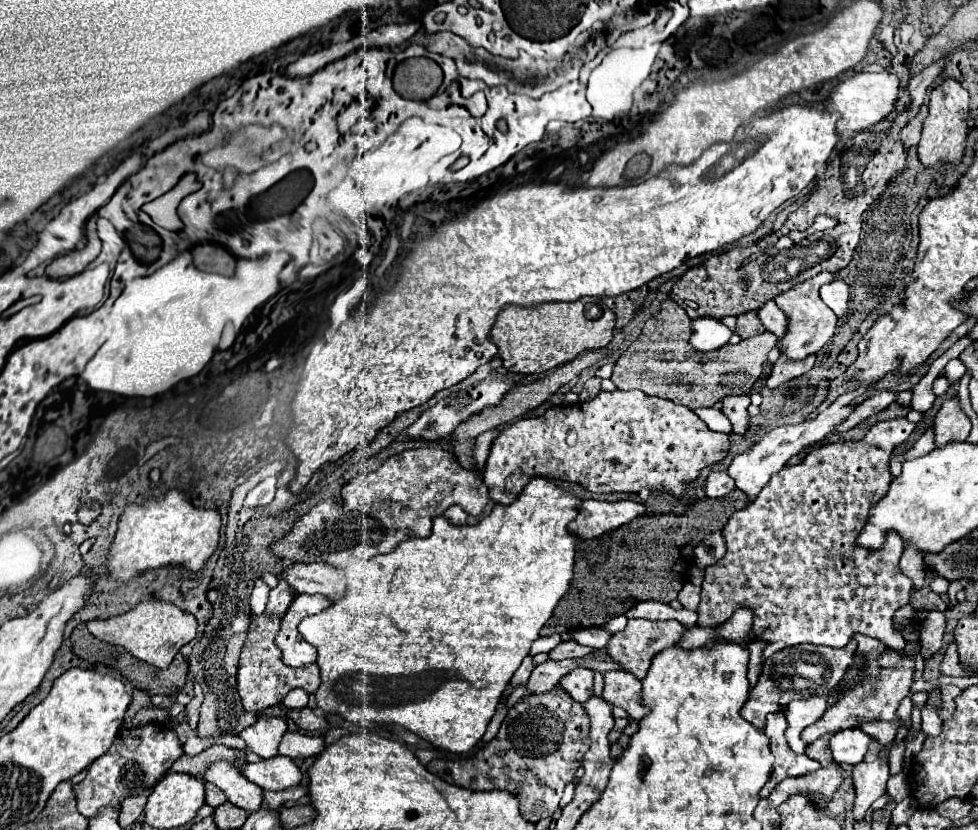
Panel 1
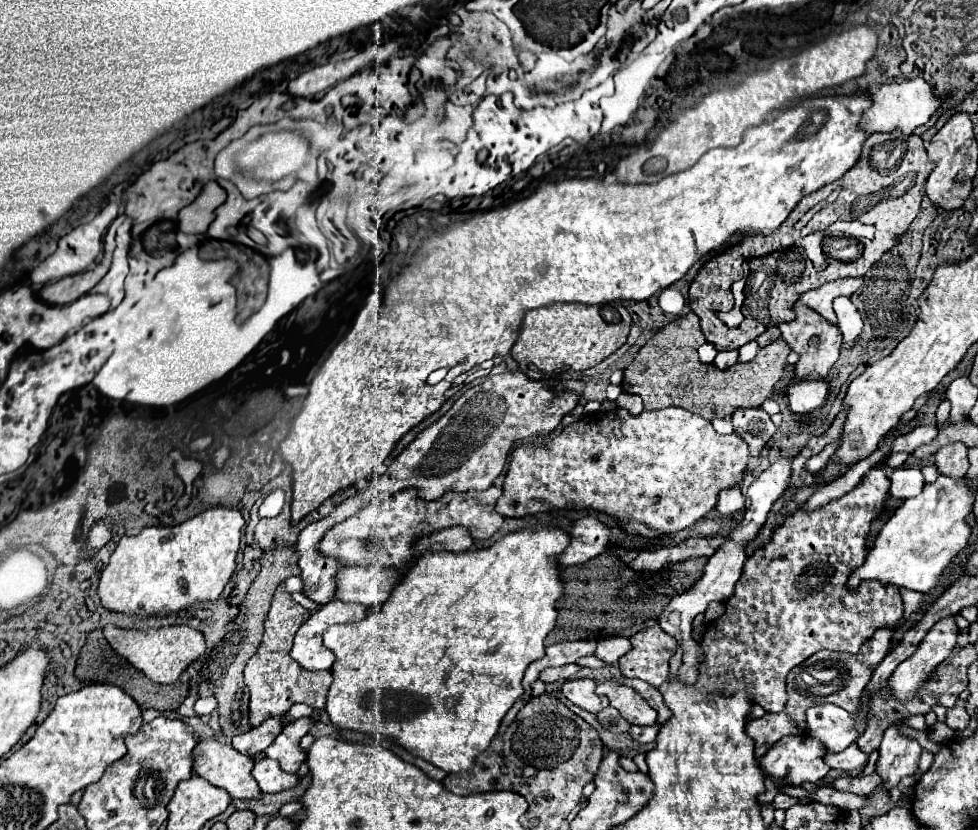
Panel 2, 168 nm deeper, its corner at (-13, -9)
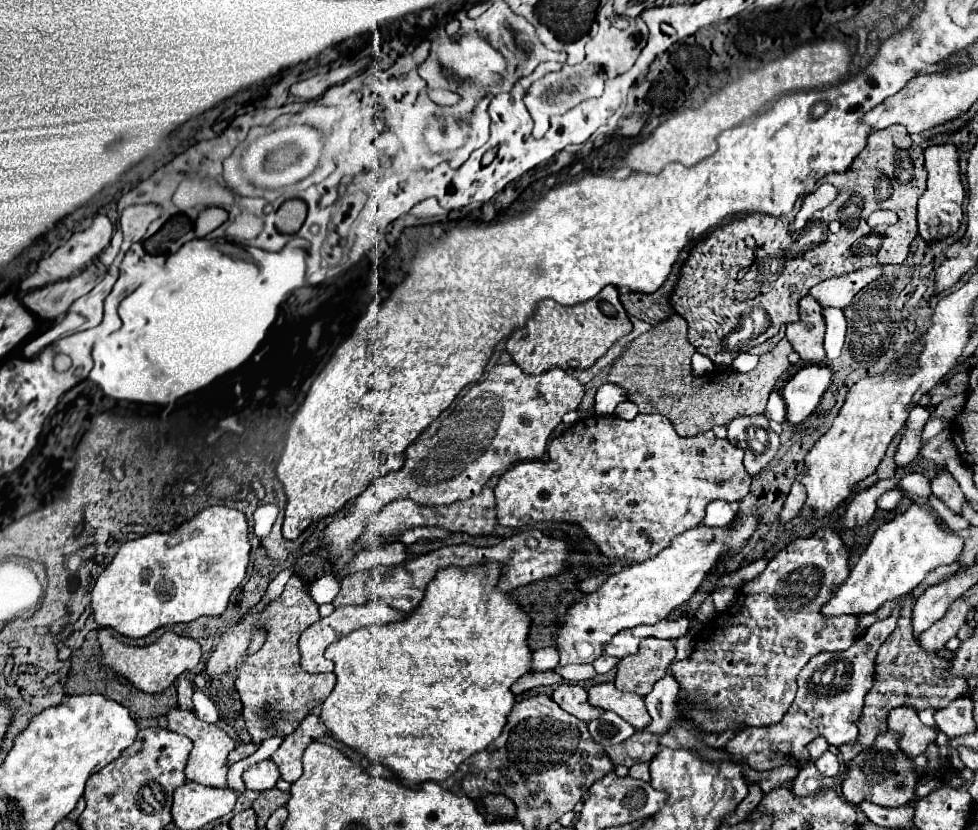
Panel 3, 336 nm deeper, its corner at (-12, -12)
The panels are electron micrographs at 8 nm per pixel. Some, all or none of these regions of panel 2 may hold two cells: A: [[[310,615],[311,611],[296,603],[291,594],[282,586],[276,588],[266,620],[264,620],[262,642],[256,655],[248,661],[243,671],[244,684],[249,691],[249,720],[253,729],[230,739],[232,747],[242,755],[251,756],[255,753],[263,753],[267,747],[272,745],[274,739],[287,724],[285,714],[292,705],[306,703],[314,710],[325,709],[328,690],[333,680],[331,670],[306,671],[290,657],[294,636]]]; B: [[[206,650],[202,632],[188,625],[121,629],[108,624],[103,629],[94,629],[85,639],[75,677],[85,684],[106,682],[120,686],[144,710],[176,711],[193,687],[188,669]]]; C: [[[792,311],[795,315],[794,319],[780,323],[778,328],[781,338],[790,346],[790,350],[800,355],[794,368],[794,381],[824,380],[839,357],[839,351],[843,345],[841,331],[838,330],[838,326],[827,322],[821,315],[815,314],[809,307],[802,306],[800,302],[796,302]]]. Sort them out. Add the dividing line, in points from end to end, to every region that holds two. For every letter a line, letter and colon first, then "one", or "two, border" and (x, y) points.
A: two, border (284, 715), (275, 714), (265, 718), (253, 728)
B: two, border (103, 629), (105, 640), (155, 682), (174, 682), (187, 670)
C: one

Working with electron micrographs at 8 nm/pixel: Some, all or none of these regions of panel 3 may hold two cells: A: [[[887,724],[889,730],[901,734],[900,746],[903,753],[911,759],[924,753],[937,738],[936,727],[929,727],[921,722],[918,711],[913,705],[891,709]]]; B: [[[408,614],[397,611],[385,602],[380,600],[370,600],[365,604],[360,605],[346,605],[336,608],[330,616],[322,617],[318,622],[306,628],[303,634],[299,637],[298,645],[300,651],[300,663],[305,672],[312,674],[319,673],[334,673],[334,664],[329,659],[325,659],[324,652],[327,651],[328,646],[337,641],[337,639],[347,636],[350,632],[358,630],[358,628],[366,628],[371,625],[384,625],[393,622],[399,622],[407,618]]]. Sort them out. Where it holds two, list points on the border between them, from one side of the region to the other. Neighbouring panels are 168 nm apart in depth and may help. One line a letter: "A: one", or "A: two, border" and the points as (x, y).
A: one
B: one

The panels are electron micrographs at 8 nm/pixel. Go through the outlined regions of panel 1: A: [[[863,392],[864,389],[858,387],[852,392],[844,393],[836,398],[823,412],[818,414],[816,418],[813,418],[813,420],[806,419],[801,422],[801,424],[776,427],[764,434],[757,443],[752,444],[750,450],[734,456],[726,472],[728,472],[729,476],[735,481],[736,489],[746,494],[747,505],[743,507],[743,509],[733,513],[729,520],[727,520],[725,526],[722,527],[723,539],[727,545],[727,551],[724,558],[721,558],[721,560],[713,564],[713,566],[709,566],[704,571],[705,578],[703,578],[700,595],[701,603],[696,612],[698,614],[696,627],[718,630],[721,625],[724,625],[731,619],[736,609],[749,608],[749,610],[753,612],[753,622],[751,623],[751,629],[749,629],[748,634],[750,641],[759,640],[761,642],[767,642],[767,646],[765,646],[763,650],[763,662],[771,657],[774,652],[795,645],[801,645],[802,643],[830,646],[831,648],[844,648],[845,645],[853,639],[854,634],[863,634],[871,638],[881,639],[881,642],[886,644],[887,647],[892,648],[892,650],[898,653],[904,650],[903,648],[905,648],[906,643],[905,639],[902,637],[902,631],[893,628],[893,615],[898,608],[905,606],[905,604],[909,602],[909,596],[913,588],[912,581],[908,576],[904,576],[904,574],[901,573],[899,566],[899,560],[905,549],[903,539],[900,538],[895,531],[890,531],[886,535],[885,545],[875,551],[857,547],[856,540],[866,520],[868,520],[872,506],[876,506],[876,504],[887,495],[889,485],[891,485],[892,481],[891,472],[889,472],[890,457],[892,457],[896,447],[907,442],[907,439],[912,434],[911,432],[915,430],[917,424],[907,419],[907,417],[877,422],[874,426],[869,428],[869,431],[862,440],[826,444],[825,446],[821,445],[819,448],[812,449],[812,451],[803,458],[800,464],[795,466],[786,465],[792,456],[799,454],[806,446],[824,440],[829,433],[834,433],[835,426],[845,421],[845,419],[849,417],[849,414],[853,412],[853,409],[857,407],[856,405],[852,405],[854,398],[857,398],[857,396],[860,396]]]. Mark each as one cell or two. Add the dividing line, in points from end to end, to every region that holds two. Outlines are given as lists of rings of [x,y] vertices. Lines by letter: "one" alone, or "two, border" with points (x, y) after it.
A: two, border (785, 465), (769, 479), (753, 501), (747, 504)

